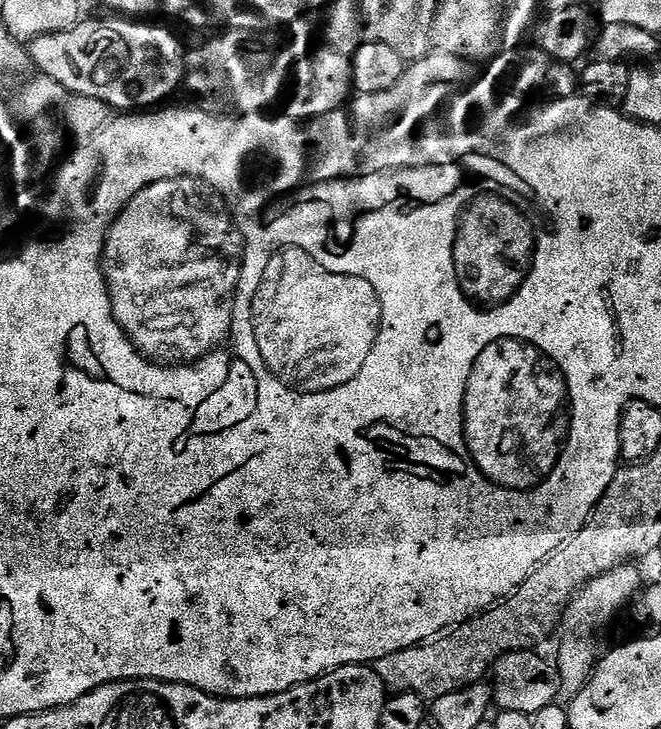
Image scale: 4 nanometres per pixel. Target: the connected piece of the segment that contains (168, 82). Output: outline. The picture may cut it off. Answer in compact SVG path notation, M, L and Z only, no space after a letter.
M112 18L116 20L88 20L81 19L79 24L75 24L70 30L62 30L58 34L42 34L42 38L34 38L27 41L26 56L37 69L39 75L50 78L54 82L58 82L58 86L62 86L65 93L73 96L85 96L86 98L94 98L98 102L108 105L109 109L119 110L124 114L132 114L137 110L152 110L157 106L163 105L172 95L175 94L186 80L186 48L180 45L180 40L168 28L159 28L156 24L148 24L152 22L137 22L132 18Z

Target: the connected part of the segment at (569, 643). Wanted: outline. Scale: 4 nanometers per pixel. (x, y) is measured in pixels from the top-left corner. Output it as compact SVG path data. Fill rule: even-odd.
M635 563L619 564L614 570L602 574L593 580L587 580L572 596L572 601L564 608L564 615L560 618L558 637L560 649L556 652L554 667L560 681L559 699L571 702L582 689L592 674L592 669L598 659L596 652L596 631L607 620L612 620L628 603L637 599L641 591L640 572Z

